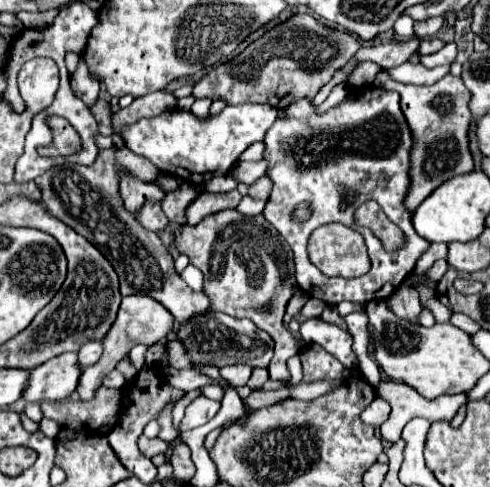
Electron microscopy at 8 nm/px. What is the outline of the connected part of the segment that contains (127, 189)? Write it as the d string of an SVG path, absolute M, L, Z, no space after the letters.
M120 169L120 197L128 211L138 211L146 199L162 199L162 191L148 181L134 177L128 169Z

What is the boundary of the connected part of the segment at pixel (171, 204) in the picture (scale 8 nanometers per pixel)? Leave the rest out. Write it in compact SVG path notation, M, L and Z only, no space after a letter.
M184 181L176 191L164 195L164 199L160 201L162 211L170 221L176 221L178 225L182 225L186 221L186 215L184 215L186 207L198 197L198 193L200 193L200 187Z

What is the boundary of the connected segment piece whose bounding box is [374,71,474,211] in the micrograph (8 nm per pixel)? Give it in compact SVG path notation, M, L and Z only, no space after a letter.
M380 71L374 81L382 89L392 89L400 93L400 107L408 121L412 133L412 149L410 149L410 187L404 197L406 211L414 211L422 199L426 199L438 185L448 181L450 177L470 173L474 163L468 151L468 125L472 121L466 87L460 77L446 75L430 87L404 85L394 81L388 71Z

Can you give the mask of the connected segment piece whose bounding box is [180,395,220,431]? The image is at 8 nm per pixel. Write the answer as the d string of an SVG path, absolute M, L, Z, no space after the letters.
M204 395L196 397L188 407L186 407L186 415L180 421L180 431L188 431L194 427L200 427L204 423L208 423L216 413L218 413L220 405L218 401L212 401Z

